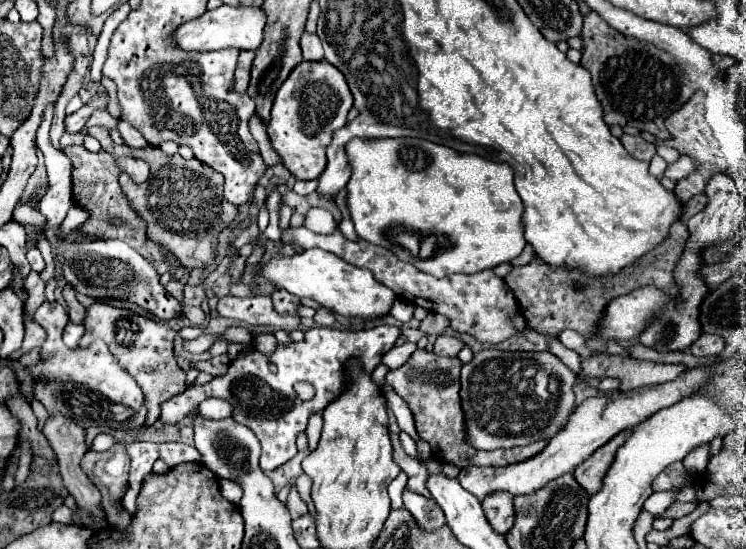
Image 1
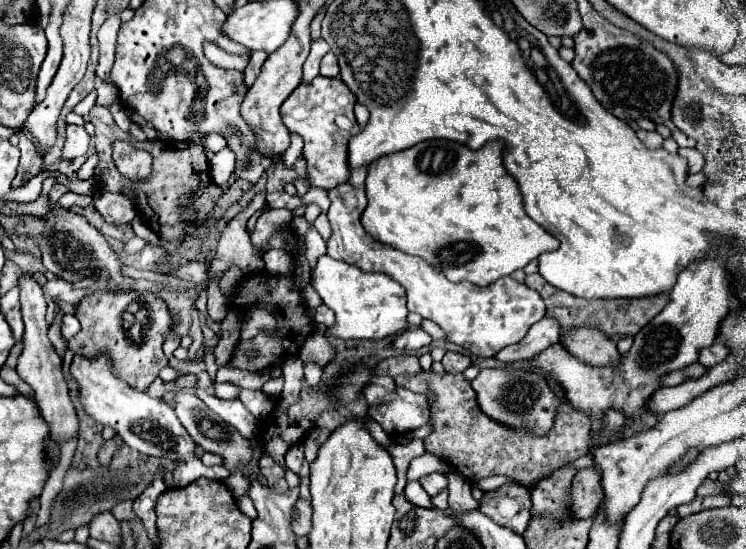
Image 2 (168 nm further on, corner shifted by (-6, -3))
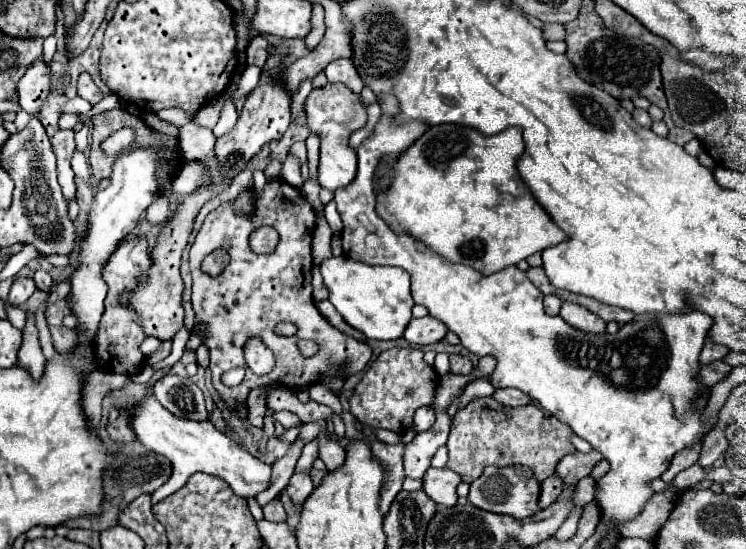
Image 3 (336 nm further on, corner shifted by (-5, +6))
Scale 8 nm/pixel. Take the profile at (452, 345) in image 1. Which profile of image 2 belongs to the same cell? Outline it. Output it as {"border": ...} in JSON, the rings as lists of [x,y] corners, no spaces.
{"border":[[[445,352],[441,362],[447,372],[463,372],[471,364],[471,358],[465,354],[459,354],[459,352]]]}

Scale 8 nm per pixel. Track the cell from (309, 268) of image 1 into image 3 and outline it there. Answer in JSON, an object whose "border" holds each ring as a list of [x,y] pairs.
{"border":[[[332,257],[332,259],[326,259],[320,265],[320,271],[322,271],[322,277],[324,277],[324,285],[330,289],[330,303],[336,307],[336,311],[344,317],[344,321],[348,325],[362,331],[368,339],[390,341],[390,339],[400,339],[402,337],[406,325],[412,319],[412,307],[414,307],[414,299],[410,295],[410,275],[404,269],[374,267],[374,265],[352,261],[348,257]]]}

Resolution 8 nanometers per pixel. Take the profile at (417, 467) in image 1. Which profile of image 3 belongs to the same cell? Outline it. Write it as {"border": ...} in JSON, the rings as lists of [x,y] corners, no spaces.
{"border":[[[430,467],[422,479],[424,483],[424,493],[436,501],[438,505],[444,505],[444,507],[454,507],[458,501],[458,495],[456,492],[458,483],[458,475],[450,469],[434,469]]]}

